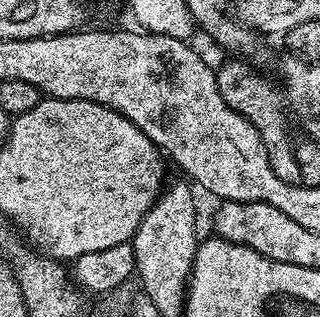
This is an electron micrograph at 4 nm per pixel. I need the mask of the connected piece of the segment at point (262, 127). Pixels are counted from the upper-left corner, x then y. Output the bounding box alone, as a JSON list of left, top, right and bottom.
[216,57,297,183]

